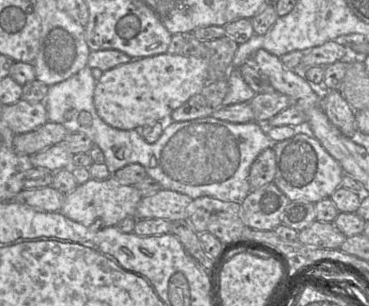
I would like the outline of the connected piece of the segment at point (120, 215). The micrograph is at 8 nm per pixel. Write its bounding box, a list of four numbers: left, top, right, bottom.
[60,175,141,227]

